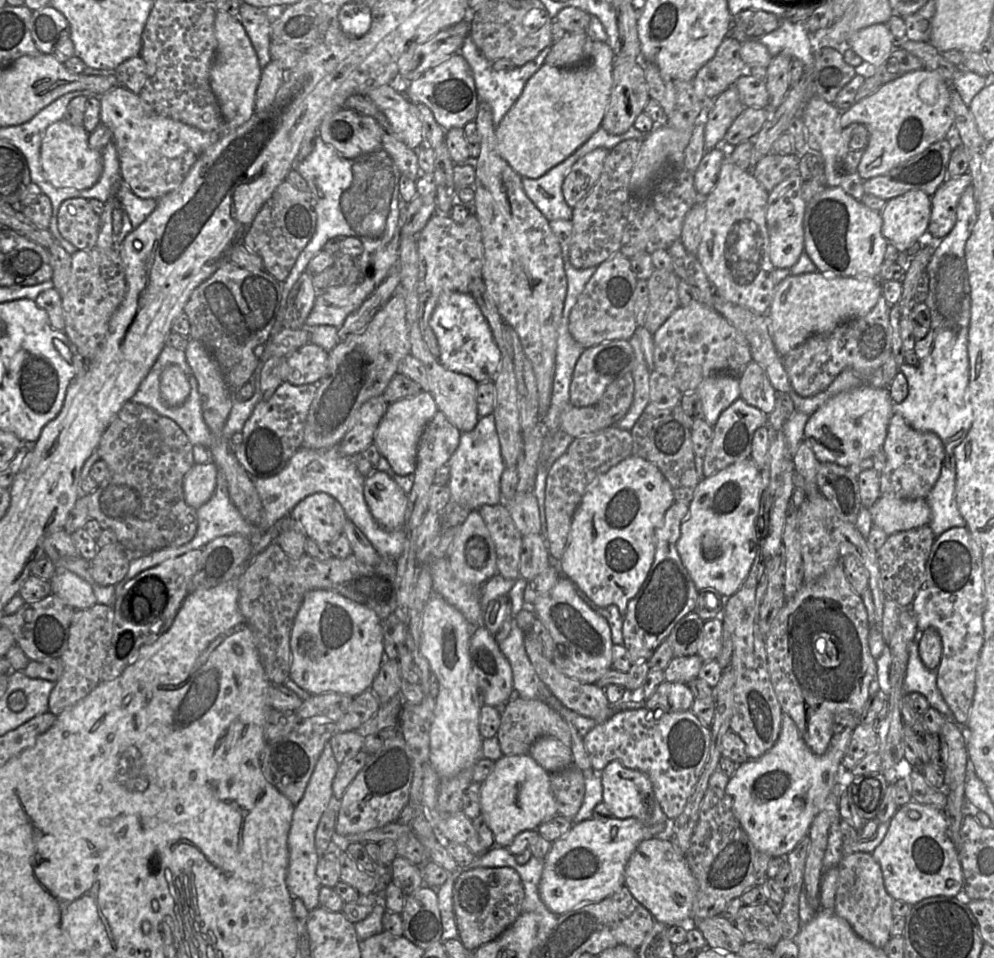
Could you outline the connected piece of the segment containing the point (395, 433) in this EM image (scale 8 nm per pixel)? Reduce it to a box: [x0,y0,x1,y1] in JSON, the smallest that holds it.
[373,390,437,475]

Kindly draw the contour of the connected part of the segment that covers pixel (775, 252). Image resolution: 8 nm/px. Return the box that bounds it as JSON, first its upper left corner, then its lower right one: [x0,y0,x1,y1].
[766,173,806,268]

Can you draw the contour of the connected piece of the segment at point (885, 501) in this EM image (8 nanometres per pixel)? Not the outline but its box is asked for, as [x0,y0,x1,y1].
[869,494,931,536]

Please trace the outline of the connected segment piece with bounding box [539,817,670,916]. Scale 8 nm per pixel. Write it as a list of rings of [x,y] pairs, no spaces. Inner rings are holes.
[[[614,817],[590,818],[573,824],[569,832],[552,842],[550,851],[544,859],[544,868],[539,883],[540,898],[545,906],[557,916],[593,902],[599,902],[625,886],[625,868],[638,845],[646,839],[667,836],[670,821],[651,826],[636,818],[617,819]]]

